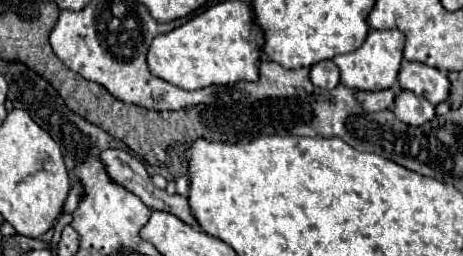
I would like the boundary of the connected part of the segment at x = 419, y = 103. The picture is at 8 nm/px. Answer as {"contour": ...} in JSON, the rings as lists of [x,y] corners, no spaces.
{"contour":[[[402,90],[394,100],[394,114],[404,124],[422,126],[434,118],[434,106],[426,98]]]}

